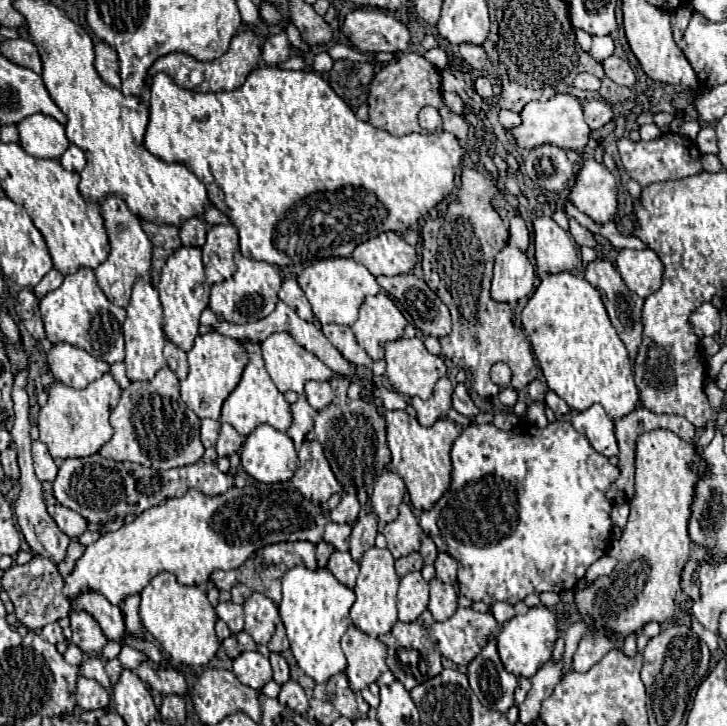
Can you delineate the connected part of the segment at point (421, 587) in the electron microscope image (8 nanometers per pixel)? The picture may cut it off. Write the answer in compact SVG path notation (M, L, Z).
M410 572L400 580L398 620L414 622L428 606L428 582L420 572Z

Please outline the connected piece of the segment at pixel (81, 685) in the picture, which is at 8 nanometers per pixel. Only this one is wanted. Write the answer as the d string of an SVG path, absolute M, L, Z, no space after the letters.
M80 676L76 682L76 700L82 710L100 710L110 704L110 692L96 680Z

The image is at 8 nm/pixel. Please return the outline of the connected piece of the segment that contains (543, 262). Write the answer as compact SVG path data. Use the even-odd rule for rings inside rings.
M536 216L534 226L534 248L536 266L544 272L572 272L578 264L578 252L572 236L562 230L550 216Z

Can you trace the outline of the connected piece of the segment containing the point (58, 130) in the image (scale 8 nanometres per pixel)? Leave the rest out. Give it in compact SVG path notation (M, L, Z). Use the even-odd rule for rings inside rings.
M32 114L18 122L20 146L36 158L58 158L70 146L64 126L46 114Z

